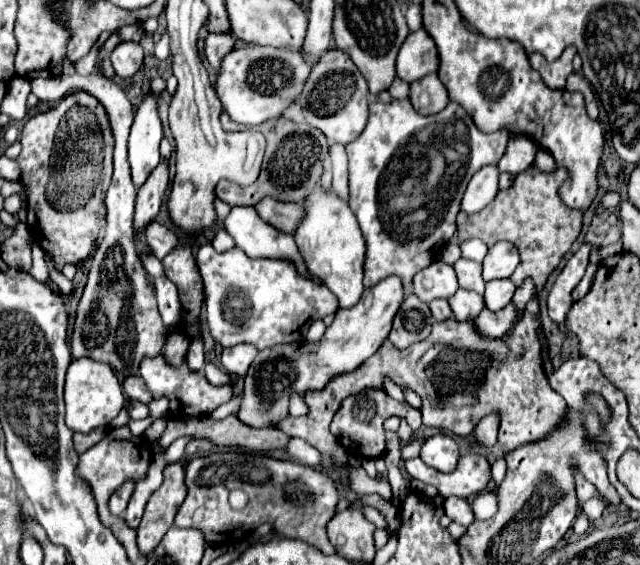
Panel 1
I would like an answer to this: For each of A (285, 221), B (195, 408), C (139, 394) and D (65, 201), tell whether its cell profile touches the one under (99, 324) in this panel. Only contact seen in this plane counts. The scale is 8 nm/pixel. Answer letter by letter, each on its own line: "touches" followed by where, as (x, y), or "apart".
A: apart
B: touches (147, 356)
C: touches (129, 374)
D: touches (112, 151)

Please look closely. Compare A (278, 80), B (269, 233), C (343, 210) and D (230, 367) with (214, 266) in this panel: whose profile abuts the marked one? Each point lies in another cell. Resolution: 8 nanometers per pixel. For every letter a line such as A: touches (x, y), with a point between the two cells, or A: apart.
A: apart
B: touches (275, 258)
C: touches (330, 291)
D: touches (241, 343)

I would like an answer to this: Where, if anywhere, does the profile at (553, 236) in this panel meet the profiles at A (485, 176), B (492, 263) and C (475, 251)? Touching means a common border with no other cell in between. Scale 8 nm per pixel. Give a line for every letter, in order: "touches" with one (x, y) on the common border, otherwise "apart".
A: touches (482, 208)
B: touches (515, 248)
C: touches (476, 238)

